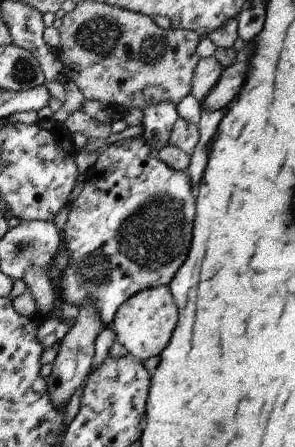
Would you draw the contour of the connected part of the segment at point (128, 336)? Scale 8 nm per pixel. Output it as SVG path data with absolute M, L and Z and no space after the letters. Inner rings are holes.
M166 285L152 287L131 296L126 303L116 311L114 330L116 340L127 348L129 356L137 360L144 360L150 356L161 354L170 342L170 336L178 322L178 308Z

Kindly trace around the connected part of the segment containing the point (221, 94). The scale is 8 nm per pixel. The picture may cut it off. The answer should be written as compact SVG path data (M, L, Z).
M246 62L227 66L227 70L223 72L216 87L212 88L212 92L201 102L201 110L210 112L225 110L234 100L236 92L242 88L246 72L248 72Z

